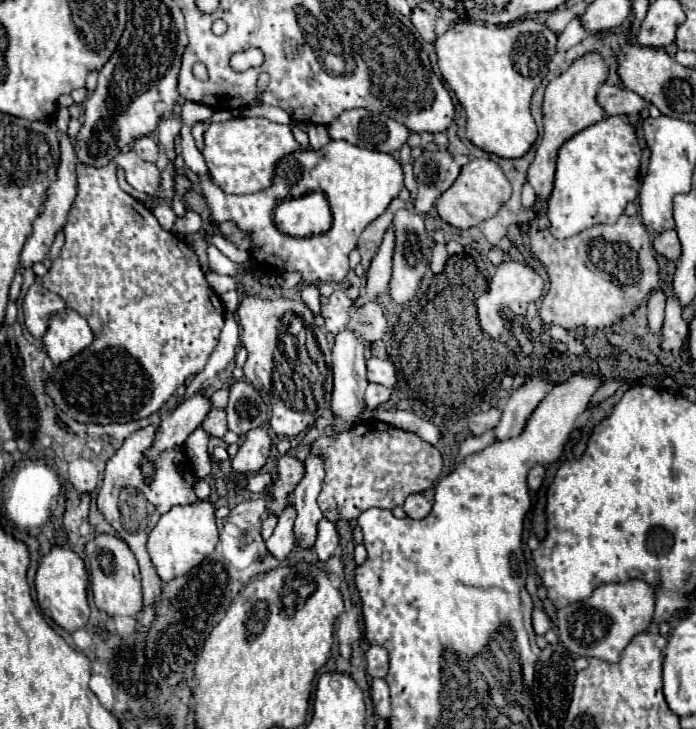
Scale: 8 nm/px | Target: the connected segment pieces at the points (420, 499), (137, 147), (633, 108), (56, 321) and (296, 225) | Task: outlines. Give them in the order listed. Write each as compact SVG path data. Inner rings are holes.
M410 495L410 497L406 497L402 507L410 519L424 519L430 513L432 503L426 501L424 495Z
M138 137L132 145L132 149L138 153L138 157L142 157L144 161L156 163L158 161L158 147L156 141L152 137Z
M602 85L598 91L598 105L602 105L606 115L638 115L646 103L624 87Z
M66 309L64 313L50 319L50 327L44 335L44 347L54 365L62 365L70 357L78 355L86 345L94 341L94 333L86 319L76 311Z
M306 195L278 203L274 211L274 223L282 233L292 237L312 237L326 233L332 225L330 207L324 195Z

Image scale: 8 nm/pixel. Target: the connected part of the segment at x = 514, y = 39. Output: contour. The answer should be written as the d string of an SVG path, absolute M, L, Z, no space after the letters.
M522 19L516 23L510 23L508 27L498 25L476 25L474 21L458 23L448 33L440 35L434 43L436 55L438 55L438 67L442 79L448 83L448 87L458 97L460 105L464 107L468 119L466 119L466 137L480 147L486 153L498 155L498 157L510 157L518 159L528 153L532 143L538 137L536 123L530 115L530 97L536 89L536 81L542 81L548 71L548 61L552 59L556 51L556 35L536 19Z

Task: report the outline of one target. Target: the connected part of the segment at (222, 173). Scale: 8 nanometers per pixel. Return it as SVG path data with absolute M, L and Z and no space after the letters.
M234 117L222 123L210 123L204 133L204 159L208 171L216 185L224 193L232 195L248 195L264 189L272 181L272 173L276 163L292 153L298 151L300 145L296 143L288 125L272 123L268 119L252 119L252 117Z

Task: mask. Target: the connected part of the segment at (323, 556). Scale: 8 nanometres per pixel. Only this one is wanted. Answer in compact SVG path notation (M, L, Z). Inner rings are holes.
M322 519L320 525L318 525L318 539L316 539L316 545L314 545L314 549L318 553L318 559L328 561L330 557L334 557L336 547L338 547L336 527L334 527L332 521Z

